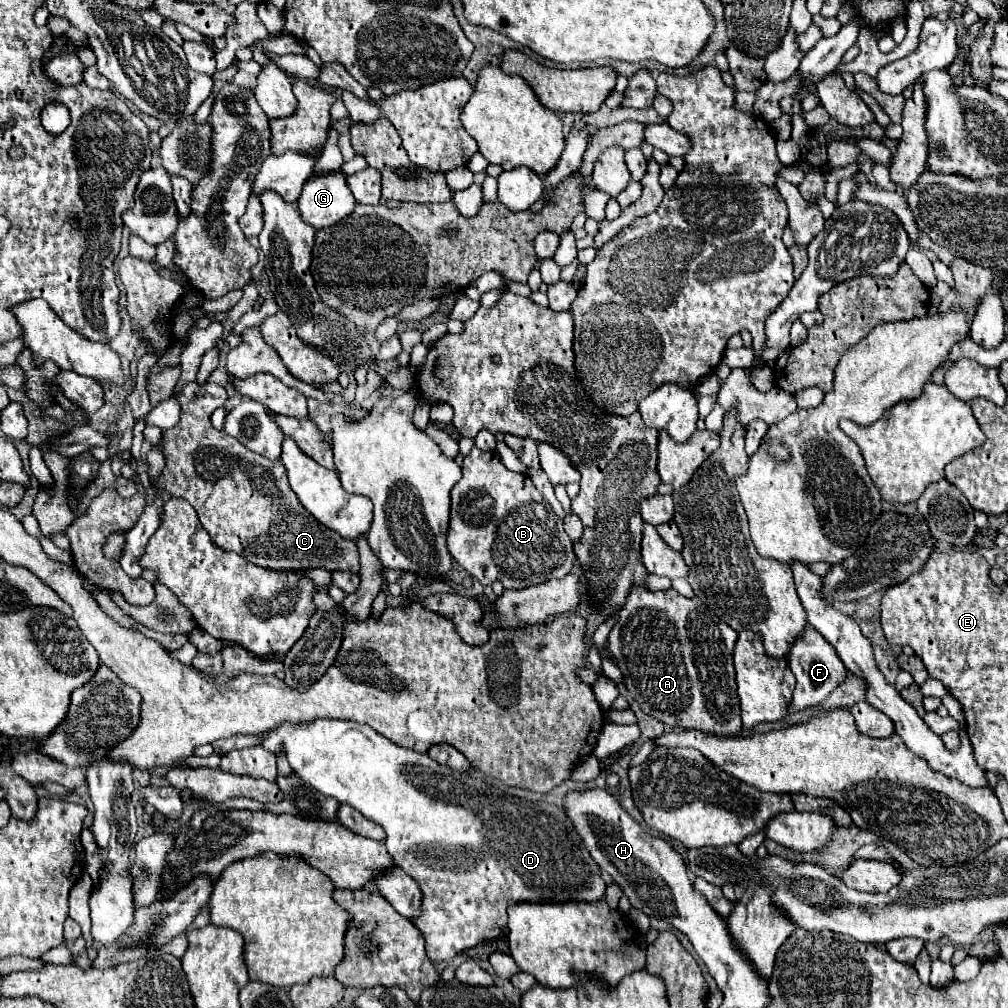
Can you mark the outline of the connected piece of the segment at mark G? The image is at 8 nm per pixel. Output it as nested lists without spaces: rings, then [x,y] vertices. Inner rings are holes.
[[[343,172],[319,174],[309,178],[297,204],[301,218],[317,230],[337,224],[355,208],[353,194],[345,184]]]

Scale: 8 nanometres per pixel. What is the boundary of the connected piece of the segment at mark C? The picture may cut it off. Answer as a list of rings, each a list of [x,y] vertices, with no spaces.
[[[187,382],[173,398],[181,404],[181,420],[177,426],[163,432],[159,442],[161,452],[165,452],[165,468],[161,478],[157,478],[157,488],[167,490],[175,498],[185,498],[195,508],[201,526],[211,536],[211,542],[223,550],[233,550],[245,556],[249,562],[269,568],[269,570],[305,570],[305,568],[325,568],[325,570],[345,570],[359,572],[359,554],[353,540],[337,536],[337,532],[319,524],[297,500],[295,492],[287,482],[287,470],[281,460],[267,460],[255,452],[243,448],[235,438],[227,436],[223,430],[211,426],[211,412],[227,402],[227,390],[215,382],[199,386]]]

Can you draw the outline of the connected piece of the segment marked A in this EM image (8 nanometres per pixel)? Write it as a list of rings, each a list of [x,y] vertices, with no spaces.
[[[633,586],[625,606],[619,610],[619,620],[609,634],[609,652],[623,672],[627,692],[639,708],[653,718],[669,718],[673,728],[691,728],[715,736],[735,736],[741,732],[741,710],[737,700],[733,648],[737,632],[717,618],[697,598],[685,598],[677,590],[645,590]]]

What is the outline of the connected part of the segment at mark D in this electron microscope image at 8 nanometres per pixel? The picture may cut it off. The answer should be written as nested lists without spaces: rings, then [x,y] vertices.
[[[315,720],[315,722],[309,722],[309,724],[283,724],[277,730],[269,732],[263,740],[263,748],[267,748],[273,754],[277,754],[281,750],[281,746],[287,752],[287,760],[289,760],[291,768],[305,780],[305,784],[317,788],[325,796],[333,796],[341,804],[347,802],[349,806],[359,810],[365,818],[383,826],[383,830],[387,832],[385,846],[387,846],[391,858],[395,860],[395,864],[399,868],[403,868],[419,884],[419,888],[423,892],[421,916],[417,916],[417,920],[413,920],[413,924],[423,934],[423,938],[427,942],[427,956],[435,964],[449,962],[453,956],[457,956],[465,948],[479,946],[483,940],[497,940],[499,936],[507,936],[509,934],[507,908],[511,904],[519,904],[519,902],[537,902],[537,904],[547,904],[547,902],[599,902],[605,896],[607,886],[605,886],[605,882],[599,874],[599,864],[589,856],[589,850],[585,848],[585,844],[577,836],[577,832],[575,832],[575,842],[573,842],[573,822],[569,820],[565,810],[561,806],[545,802],[543,798],[539,798],[531,790],[501,784],[499,780],[493,780],[493,778],[489,778],[489,776],[485,776],[483,772],[477,772],[477,770],[453,772],[449,766],[431,760],[427,754],[419,754],[419,752],[413,752],[409,748],[401,748],[397,744],[391,744],[387,738],[377,734],[373,728],[357,724],[357,722],[349,722],[349,720]]]

